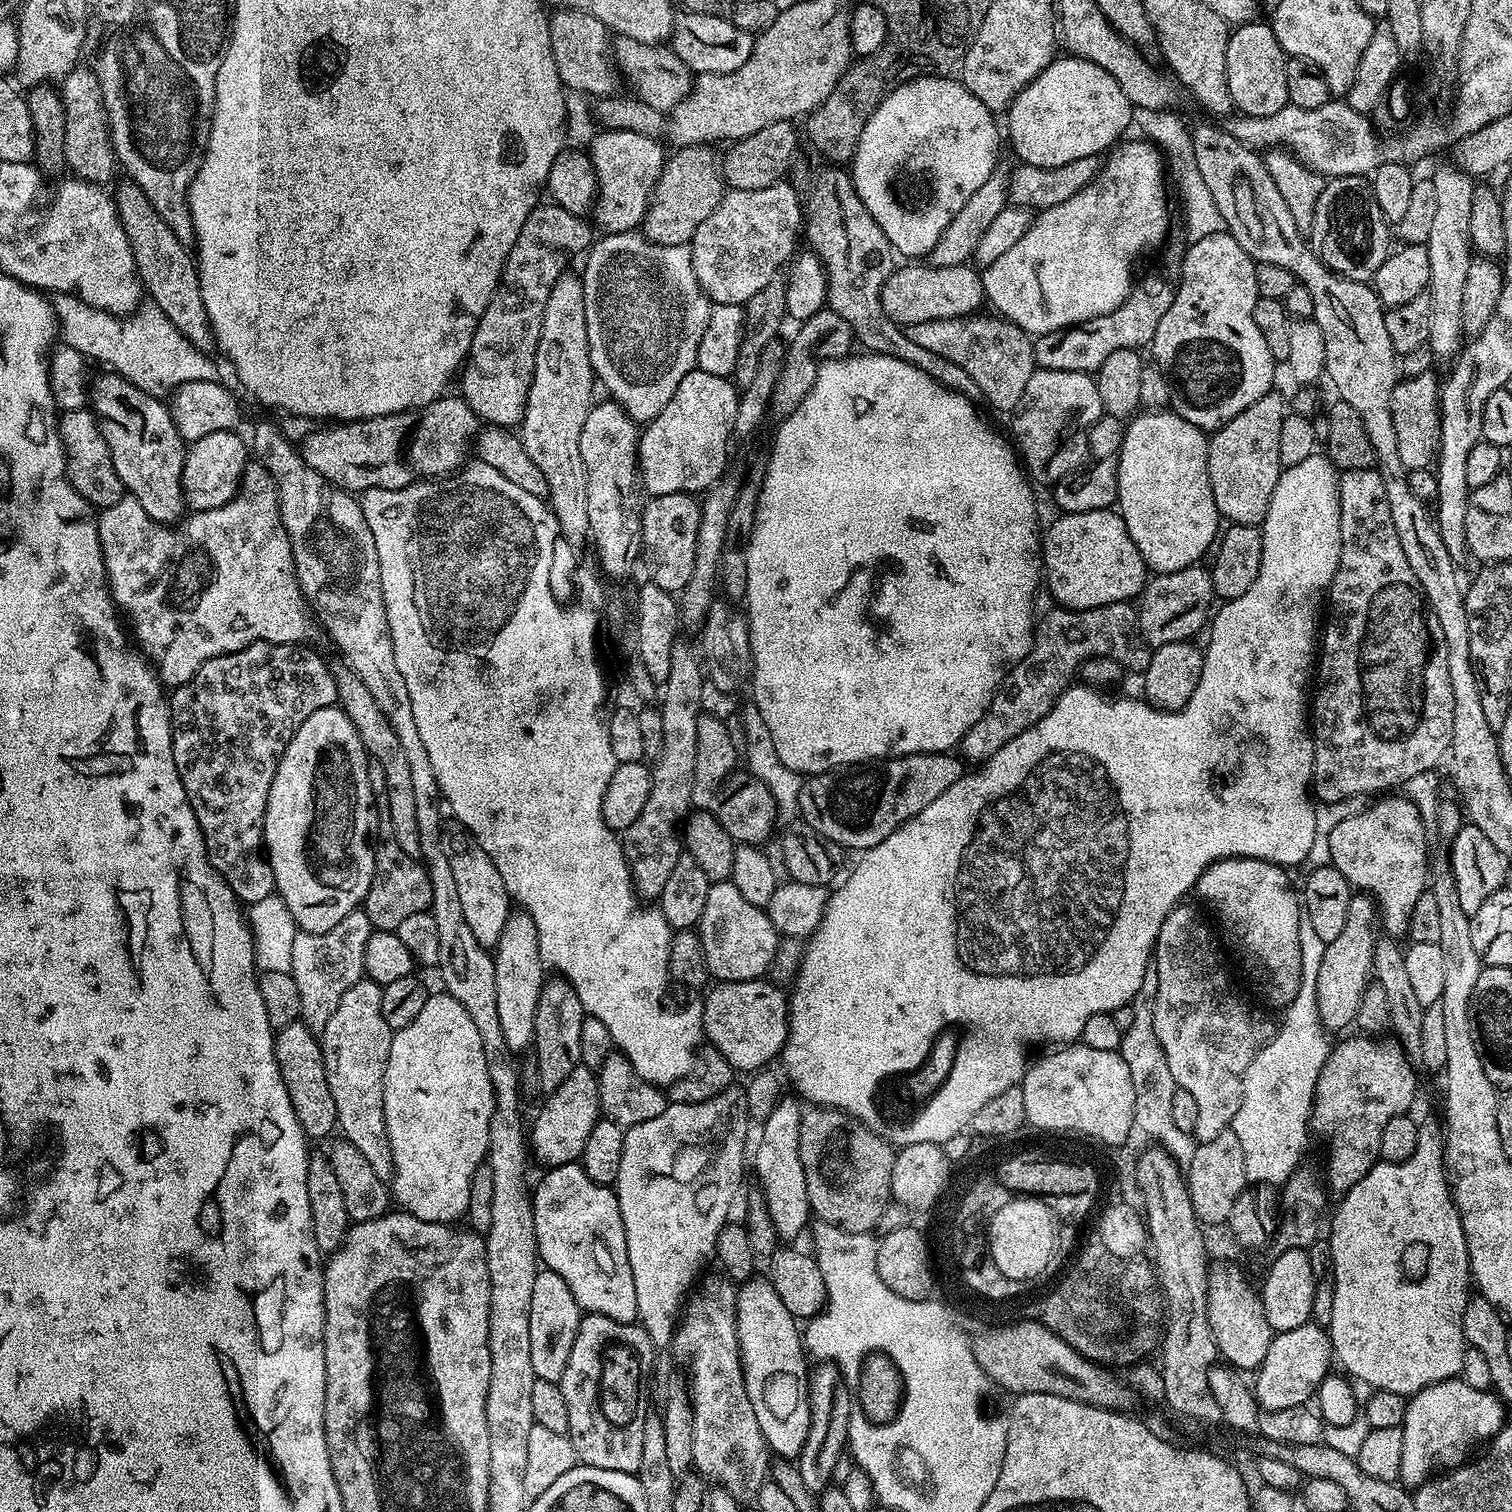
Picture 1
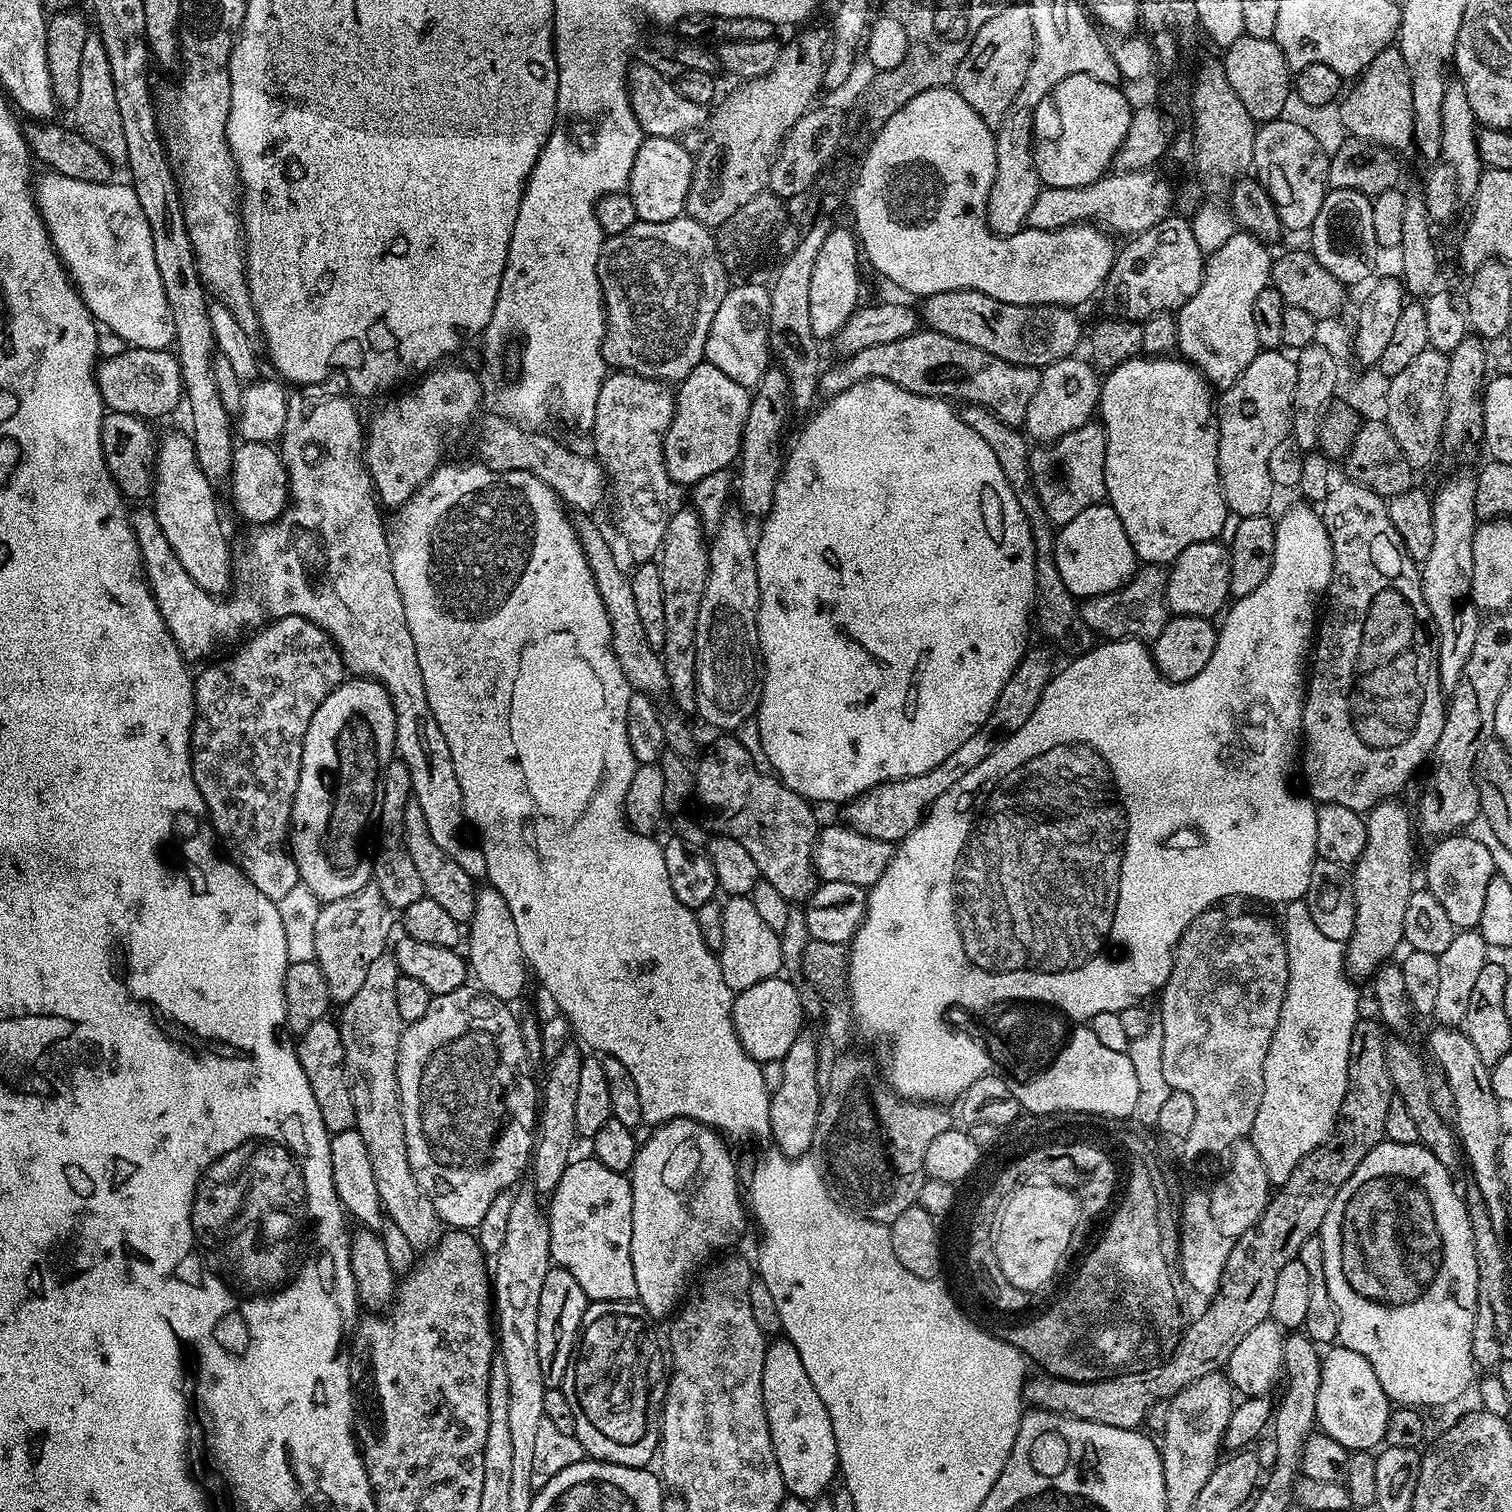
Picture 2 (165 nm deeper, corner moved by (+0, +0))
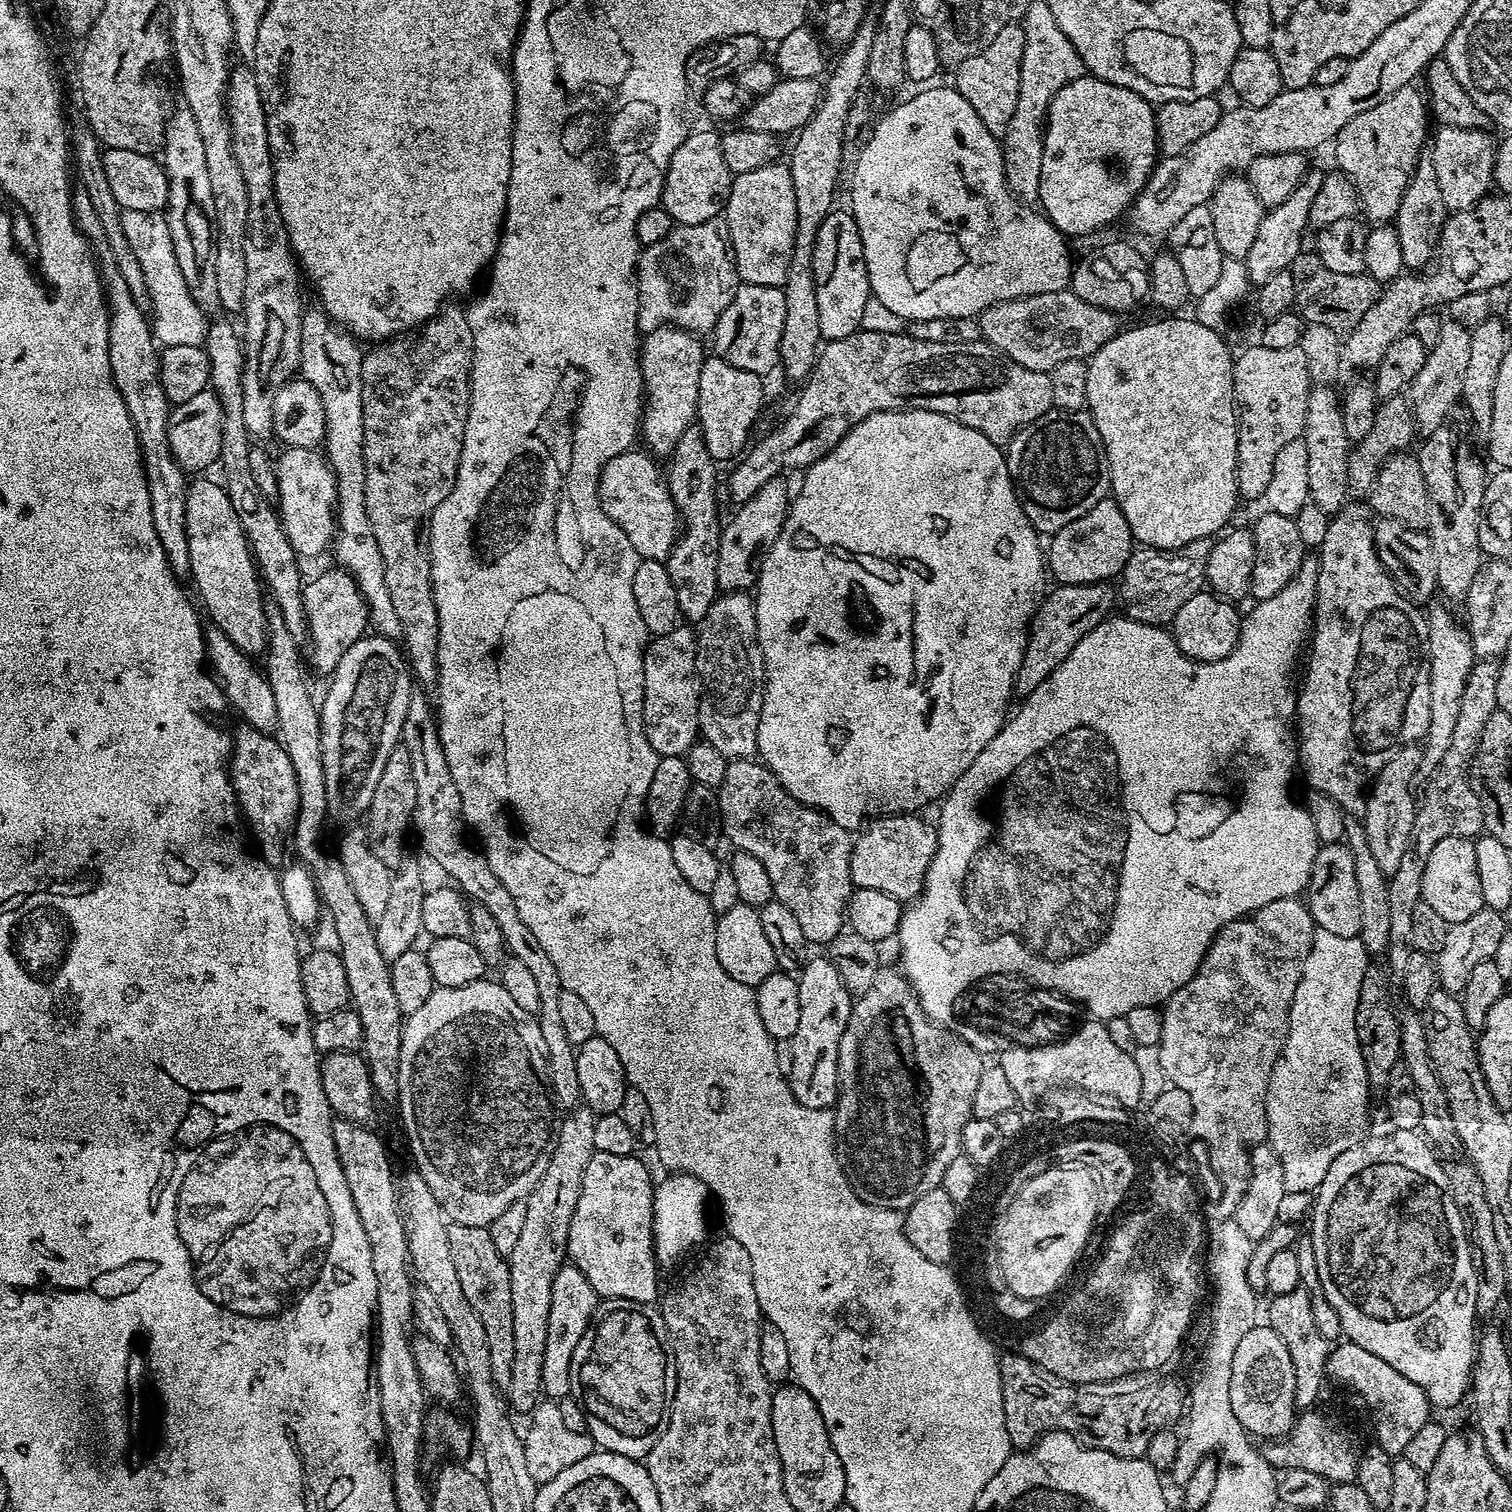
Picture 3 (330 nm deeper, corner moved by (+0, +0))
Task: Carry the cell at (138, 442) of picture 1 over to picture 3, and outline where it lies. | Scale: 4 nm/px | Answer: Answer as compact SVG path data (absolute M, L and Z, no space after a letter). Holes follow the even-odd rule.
M193 479L188 486L188 493L186 494L186 538L188 539L188 546L190 550L190 580L191 583L196 583L196 592L200 595L200 600L204 603L204 608L208 611L208 616L211 623L218 629L222 630L222 634L226 634L230 638L230 642L234 642L234 646L238 646L238 650L247 652L249 654L260 654L265 651L268 642L268 613L266 611L266 602L262 593L262 586L258 577L256 568L256 561L252 558L252 553L248 546L248 540L244 537L242 526L238 522L238 514L234 514L234 506L230 506L230 498L224 492L223 483L212 480L196 480Z

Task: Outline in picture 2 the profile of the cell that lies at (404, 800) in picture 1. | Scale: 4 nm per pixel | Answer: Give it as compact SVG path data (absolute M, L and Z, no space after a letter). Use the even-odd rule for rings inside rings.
M415 798L406 806L406 818L402 818L404 827L404 845L410 854L410 859L414 861L414 867L418 869L418 875L422 878L422 886L427 899L438 902L454 922L464 926L469 923L471 916L475 912L476 895L478 893L477 885L474 883L472 876L446 854L446 850L439 848L434 843L434 838L430 838L430 829L426 826L426 817L423 816L422 810L418 806Z

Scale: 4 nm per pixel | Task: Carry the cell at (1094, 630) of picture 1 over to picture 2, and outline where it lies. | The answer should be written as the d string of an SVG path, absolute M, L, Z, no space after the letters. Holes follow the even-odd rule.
M1162 564L1137 567L1130 583L1110 594L1089 596L1080 604L1080 613L1092 631L1104 640L1142 640L1155 642L1170 619L1166 588L1169 569Z

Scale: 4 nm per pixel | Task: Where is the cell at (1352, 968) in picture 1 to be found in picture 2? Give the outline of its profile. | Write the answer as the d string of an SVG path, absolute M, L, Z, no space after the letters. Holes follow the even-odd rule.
M1389 798L1373 806L1366 814L1364 829L1366 830L1366 846L1362 854L1356 859L1351 869L1352 889L1354 890L1354 906L1356 917L1354 918L1354 930L1352 936L1346 941L1344 963L1349 976L1353 978L1371 977L1393 959L1396 947L1401 946L1404 939L1403 923L1405 921L1406 906L1409 905L1410 896L1414 889L1412 883L1412 828L1414 832L1414 820L1408 817L1408 812L1400 804L1395 804L1395 799Z

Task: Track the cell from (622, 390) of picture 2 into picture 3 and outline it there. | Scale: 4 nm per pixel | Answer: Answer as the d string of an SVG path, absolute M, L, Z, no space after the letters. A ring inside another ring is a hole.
M659 328L647 333L638 344L640 374L644 379L644 411L640 413L640 431L643 447L653 457L672 455L678 438L693 427L698 402L698 378L706 359L700 345L701 337L681 328Z

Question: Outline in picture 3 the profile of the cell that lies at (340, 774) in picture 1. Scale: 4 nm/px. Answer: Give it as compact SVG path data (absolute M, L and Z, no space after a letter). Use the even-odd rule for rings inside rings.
M361 636L331 672L328 693L319 705L328 815L333 821L341 820L344 826L367 813L386 758L402 740L406 710L414 694L414 677L403 651L392 644L387 636Z

